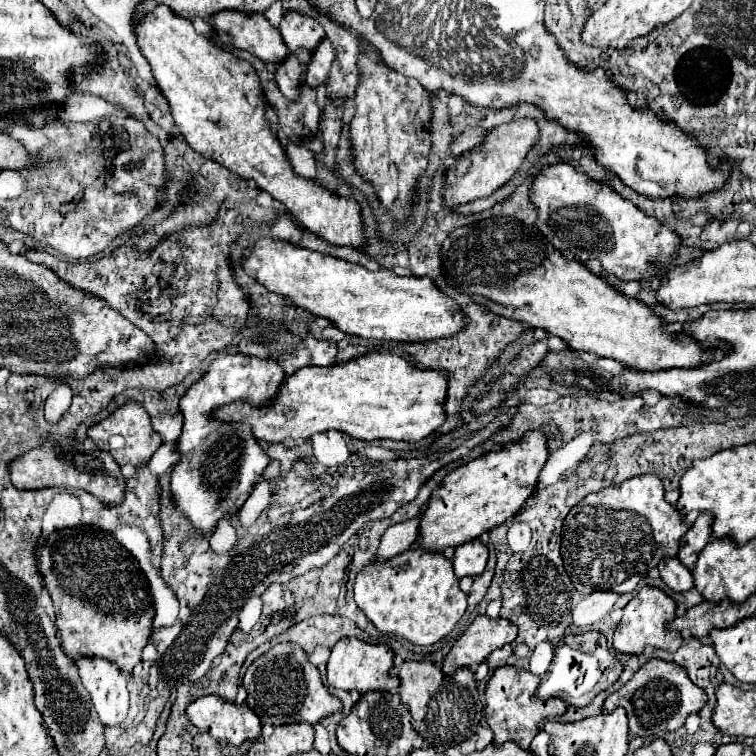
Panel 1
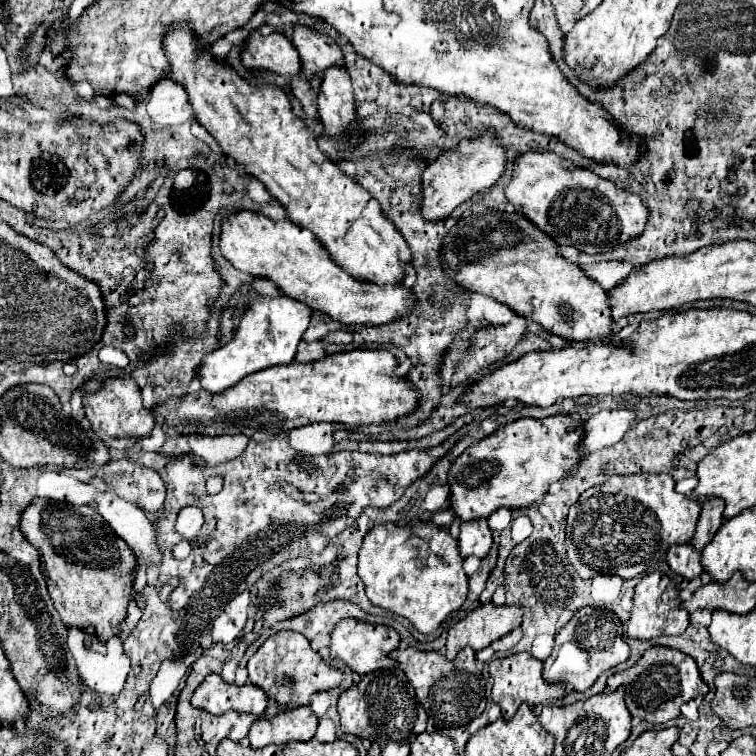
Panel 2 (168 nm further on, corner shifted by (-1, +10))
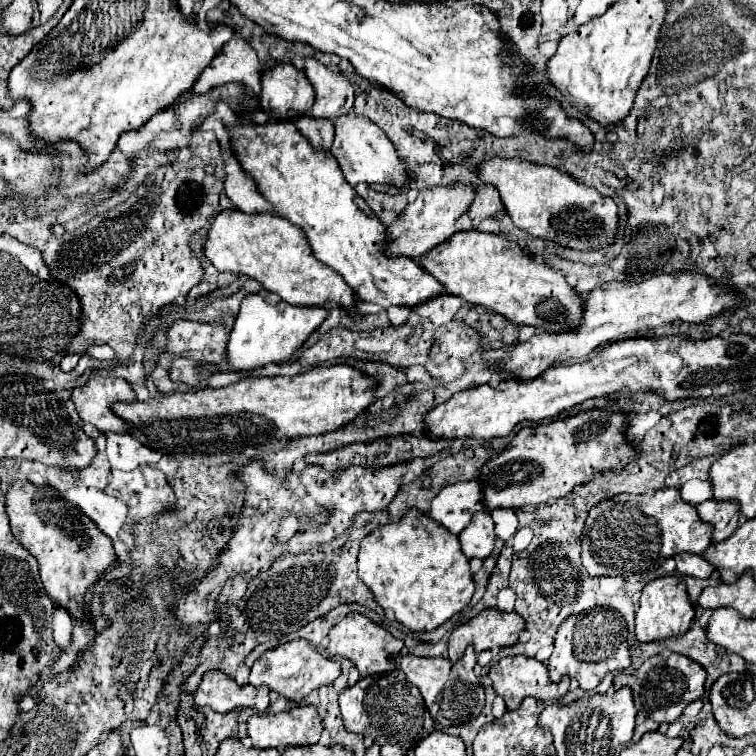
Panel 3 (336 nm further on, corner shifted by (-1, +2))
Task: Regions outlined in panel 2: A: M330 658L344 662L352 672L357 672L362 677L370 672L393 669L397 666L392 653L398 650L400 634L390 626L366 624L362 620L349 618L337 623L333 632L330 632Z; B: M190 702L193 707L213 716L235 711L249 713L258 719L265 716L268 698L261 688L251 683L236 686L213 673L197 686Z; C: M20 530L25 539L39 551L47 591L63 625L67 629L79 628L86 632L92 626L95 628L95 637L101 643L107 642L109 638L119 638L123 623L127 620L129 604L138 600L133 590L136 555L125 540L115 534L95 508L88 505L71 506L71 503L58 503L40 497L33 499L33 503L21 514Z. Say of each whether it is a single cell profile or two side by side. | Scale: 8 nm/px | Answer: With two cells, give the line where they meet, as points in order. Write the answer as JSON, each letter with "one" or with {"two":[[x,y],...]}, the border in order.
{"A":"one","B":"one","C":"one"}

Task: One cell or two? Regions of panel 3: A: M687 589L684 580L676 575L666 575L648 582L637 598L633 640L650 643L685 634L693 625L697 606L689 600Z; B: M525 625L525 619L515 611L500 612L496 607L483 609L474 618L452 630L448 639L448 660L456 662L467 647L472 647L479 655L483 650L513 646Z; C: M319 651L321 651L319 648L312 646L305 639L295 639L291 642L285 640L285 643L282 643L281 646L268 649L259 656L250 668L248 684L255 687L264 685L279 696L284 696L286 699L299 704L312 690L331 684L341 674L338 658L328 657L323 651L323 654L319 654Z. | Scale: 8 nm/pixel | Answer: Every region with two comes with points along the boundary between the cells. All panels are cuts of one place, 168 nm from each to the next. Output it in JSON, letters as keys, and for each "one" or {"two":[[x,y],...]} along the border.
{"A":"one","B":"one","C":"one"}

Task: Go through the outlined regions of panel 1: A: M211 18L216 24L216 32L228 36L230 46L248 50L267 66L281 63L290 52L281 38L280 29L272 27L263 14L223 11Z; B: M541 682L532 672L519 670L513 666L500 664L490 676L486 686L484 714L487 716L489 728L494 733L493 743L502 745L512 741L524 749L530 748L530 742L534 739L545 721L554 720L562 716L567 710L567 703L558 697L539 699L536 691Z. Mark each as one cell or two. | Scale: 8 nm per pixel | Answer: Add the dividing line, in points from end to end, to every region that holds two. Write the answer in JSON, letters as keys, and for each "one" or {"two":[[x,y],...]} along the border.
{"A":"one","B":"one"}

